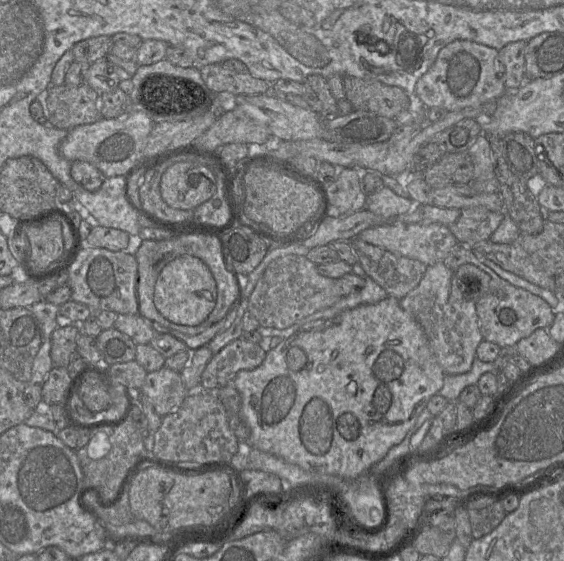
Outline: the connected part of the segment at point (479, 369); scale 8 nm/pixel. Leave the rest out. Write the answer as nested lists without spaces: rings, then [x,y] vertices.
[[[477,355],[474,357],[471,369],[462,374],[445,375],[443,387],[438,394],[445,397],[449,402],[456,402],[462,390],[473,384],[477,384],[479,378],[486,372],[496,372],[497,370],[493,362],[483,362]]]

